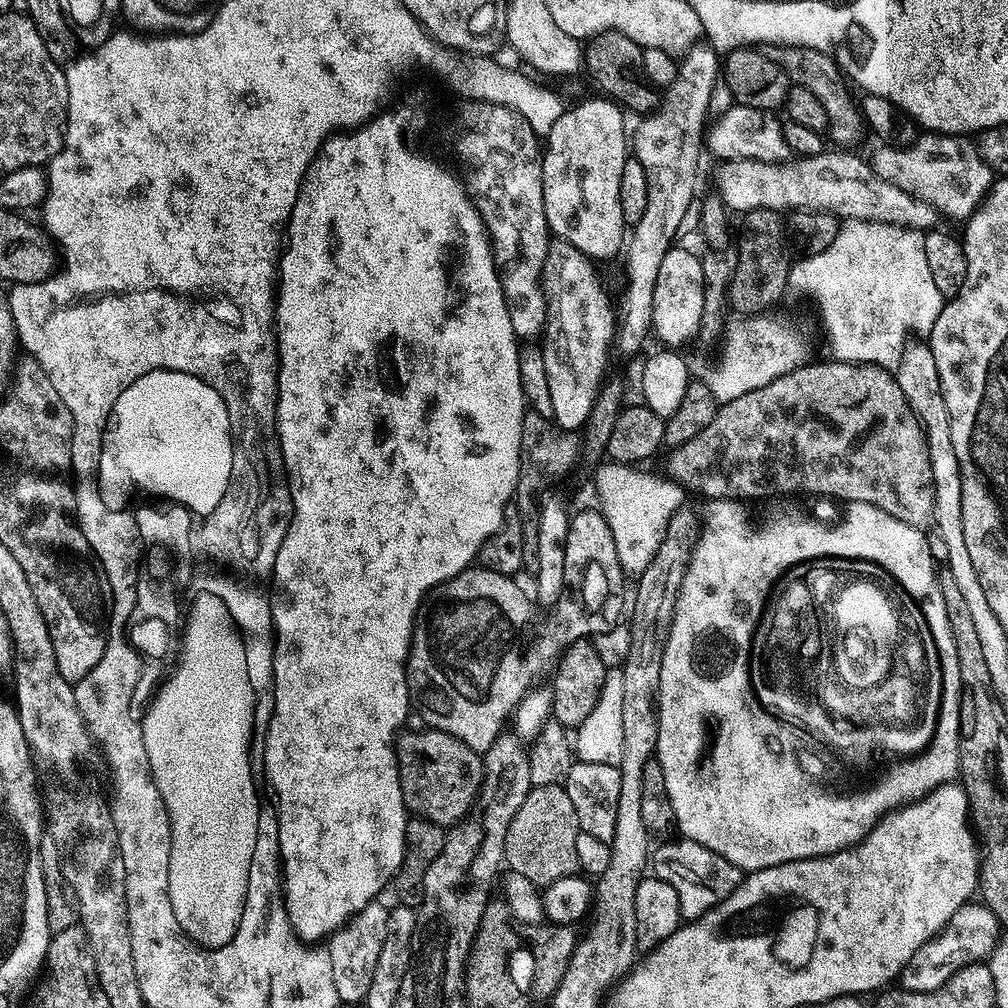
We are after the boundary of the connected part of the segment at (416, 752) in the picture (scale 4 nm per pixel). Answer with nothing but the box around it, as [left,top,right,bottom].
[395,727,484,826]

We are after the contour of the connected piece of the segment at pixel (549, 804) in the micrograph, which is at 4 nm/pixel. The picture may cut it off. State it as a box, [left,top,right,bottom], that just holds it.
[504,784,580,886]

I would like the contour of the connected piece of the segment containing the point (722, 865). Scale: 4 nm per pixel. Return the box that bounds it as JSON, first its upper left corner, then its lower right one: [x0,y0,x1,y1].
[650,838,741,922]

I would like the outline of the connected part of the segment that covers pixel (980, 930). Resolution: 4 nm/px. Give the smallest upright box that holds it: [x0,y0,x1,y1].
[898,902,1002,992]

